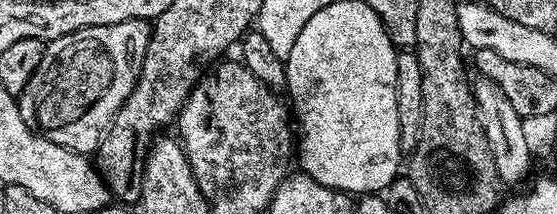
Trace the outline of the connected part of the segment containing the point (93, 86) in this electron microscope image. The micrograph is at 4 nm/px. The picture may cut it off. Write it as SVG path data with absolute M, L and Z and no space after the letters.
M127 20L126 22L114 22L110 26L90 26L86 30L74 30L74 34L66 34L57 40L47 41L36 76L30 78L30 82L26 84L26 90L22 90L22 94L18 97L20 113L26 122L26 126L30 126L33 130L39 132L50 142L58 142L58 146L63 148L69 148L81 154L95 153L99 149L100 141L104 139L104 133L111 126L113 118L118 114L120 107L130 98L130 94L136 86L136 79L140 76L140 71L142 70L142 58L146 58L146 46L151 37L152 24L149 21Z

